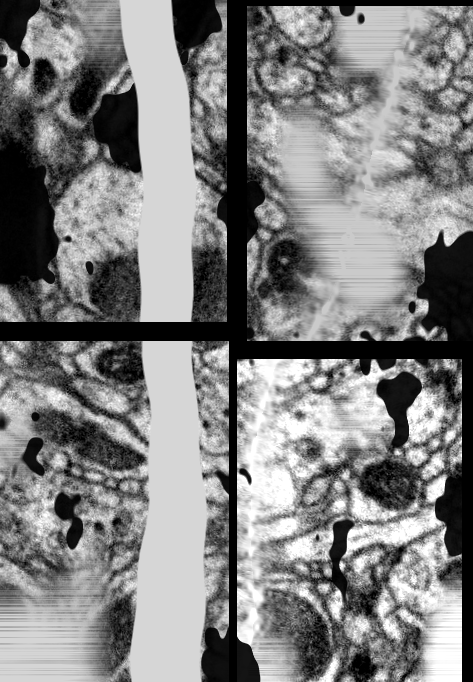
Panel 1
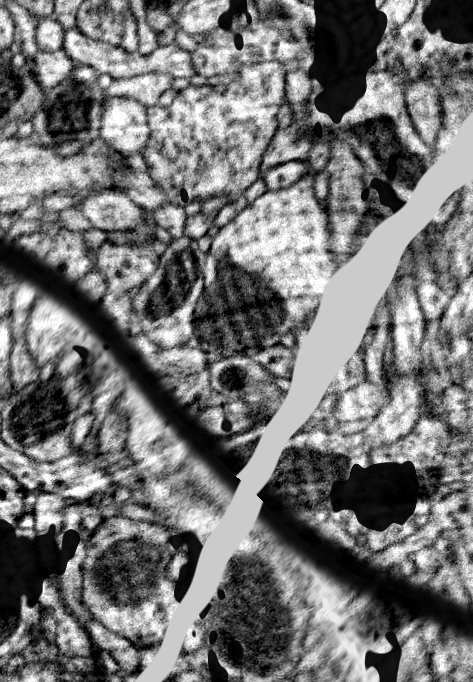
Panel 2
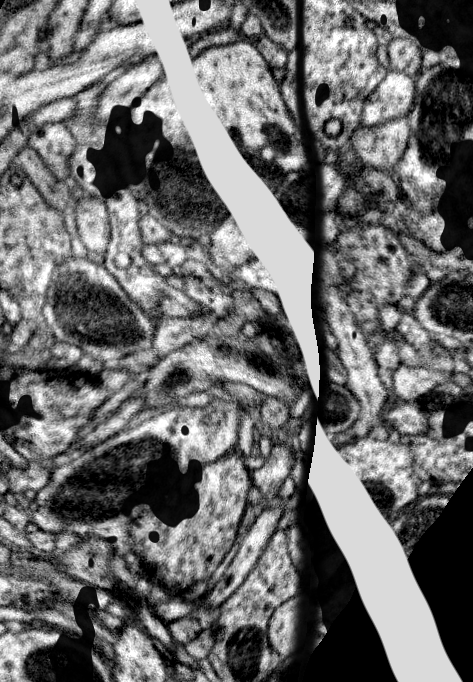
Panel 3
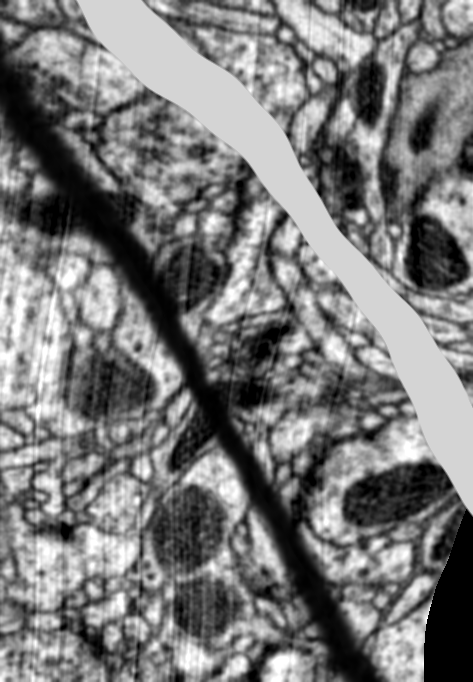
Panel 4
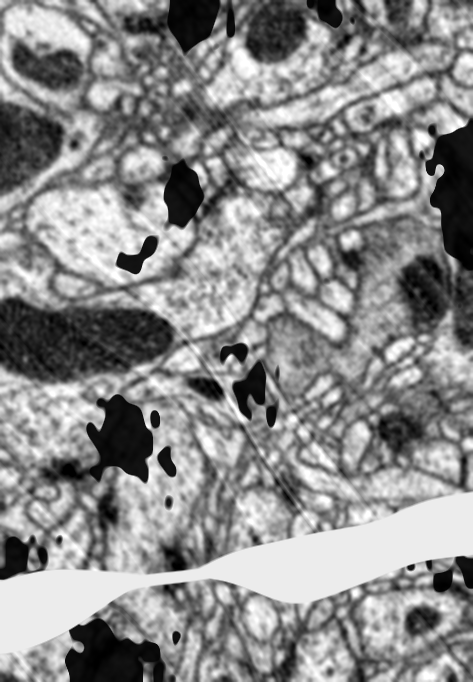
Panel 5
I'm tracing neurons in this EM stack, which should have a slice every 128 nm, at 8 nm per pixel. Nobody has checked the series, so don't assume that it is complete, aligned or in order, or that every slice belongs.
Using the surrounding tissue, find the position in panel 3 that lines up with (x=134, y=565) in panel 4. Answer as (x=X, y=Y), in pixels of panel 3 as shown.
(x=41, y=493)

